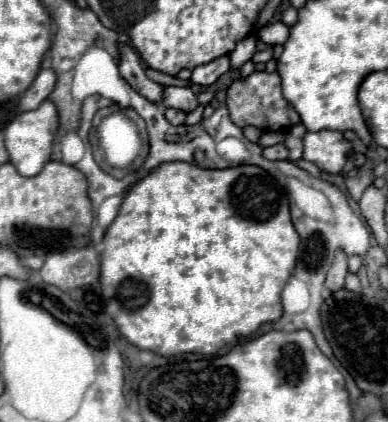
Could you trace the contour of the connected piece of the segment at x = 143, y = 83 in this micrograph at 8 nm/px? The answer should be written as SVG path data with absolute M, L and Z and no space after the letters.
M121 46L119 72L131 84L133 90L137 90L147 100L151 100L155 104L161 104L161 100L163 100L163 86L151 82L145 76L145 66L143 66L139 54L131 46Z

